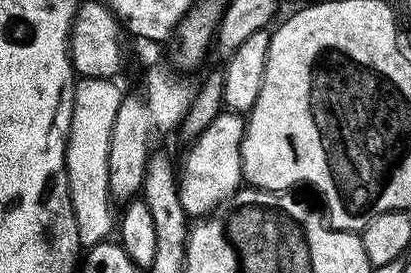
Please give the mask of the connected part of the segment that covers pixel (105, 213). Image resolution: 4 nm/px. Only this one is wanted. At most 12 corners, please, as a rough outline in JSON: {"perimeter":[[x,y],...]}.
{"perimeter":[[113,80],[74,91],[66,170],[80,243],[109,242]]}

